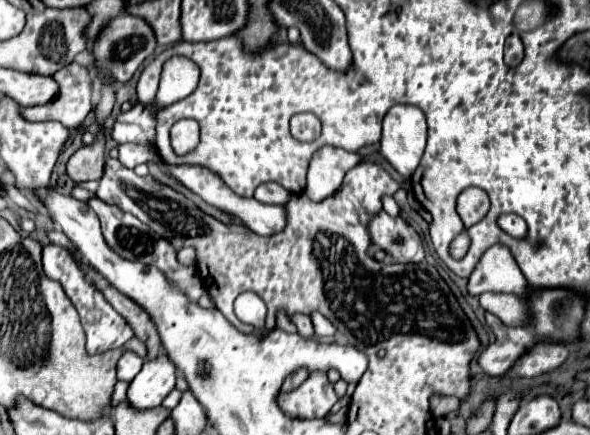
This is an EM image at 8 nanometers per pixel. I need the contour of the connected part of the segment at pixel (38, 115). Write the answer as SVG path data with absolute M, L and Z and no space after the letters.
M70 63L64 69L60 69L58 73L54 73L54 79L60 83L58 95L42 107L24 107L22 117L26 117L28 121L60 121L68 129L78 129L82 125L82 121L86 119L86 115L92 111L92 73L90 73L90 67Z

